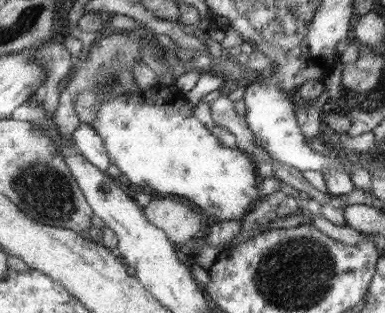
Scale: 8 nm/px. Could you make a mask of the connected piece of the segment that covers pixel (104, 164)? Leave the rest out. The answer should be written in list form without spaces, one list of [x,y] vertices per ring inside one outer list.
[[[87,123],[79,125],[79,129],[73,132],[72,138],[75,148],[86,160],[106,172],[110,165],[107,150],[104,148],[101,136],[97,135],[95,128]]]

